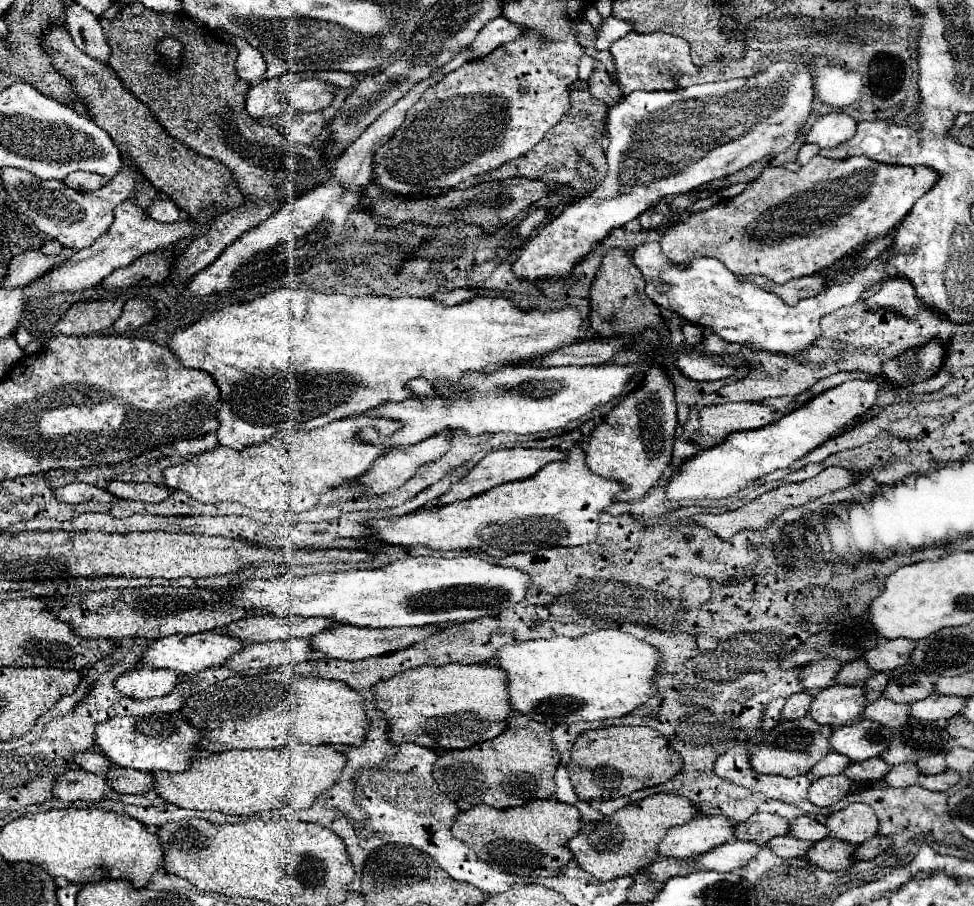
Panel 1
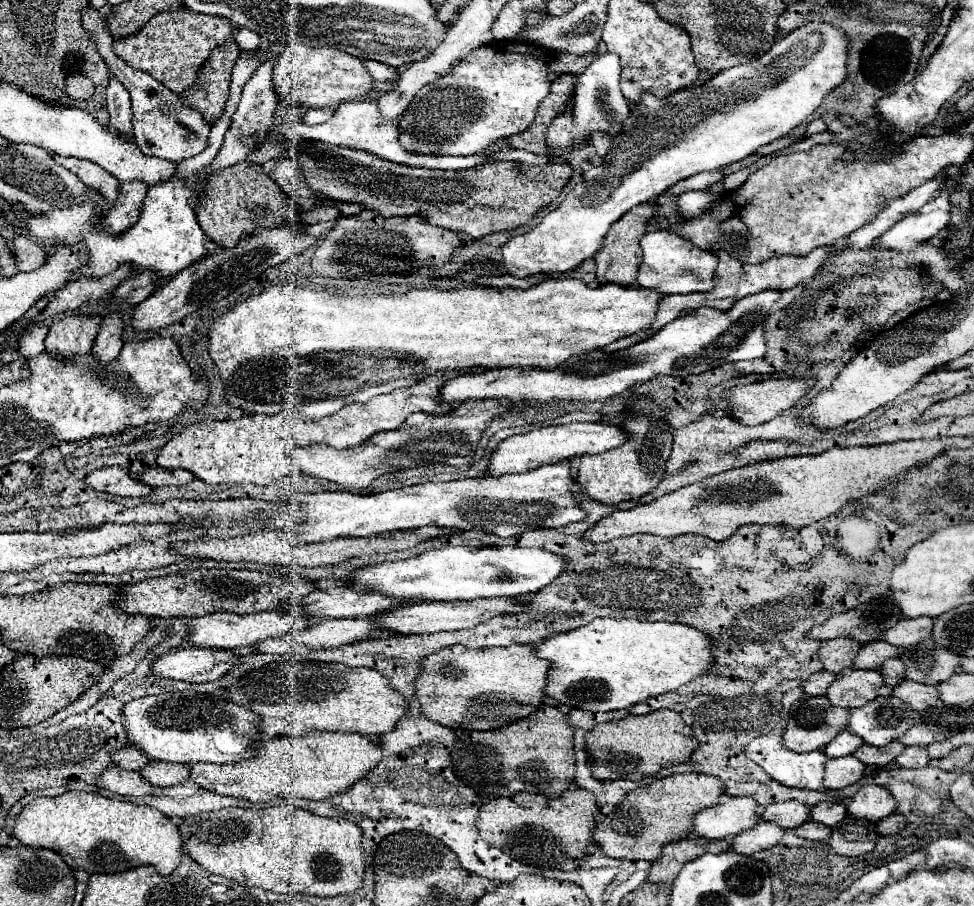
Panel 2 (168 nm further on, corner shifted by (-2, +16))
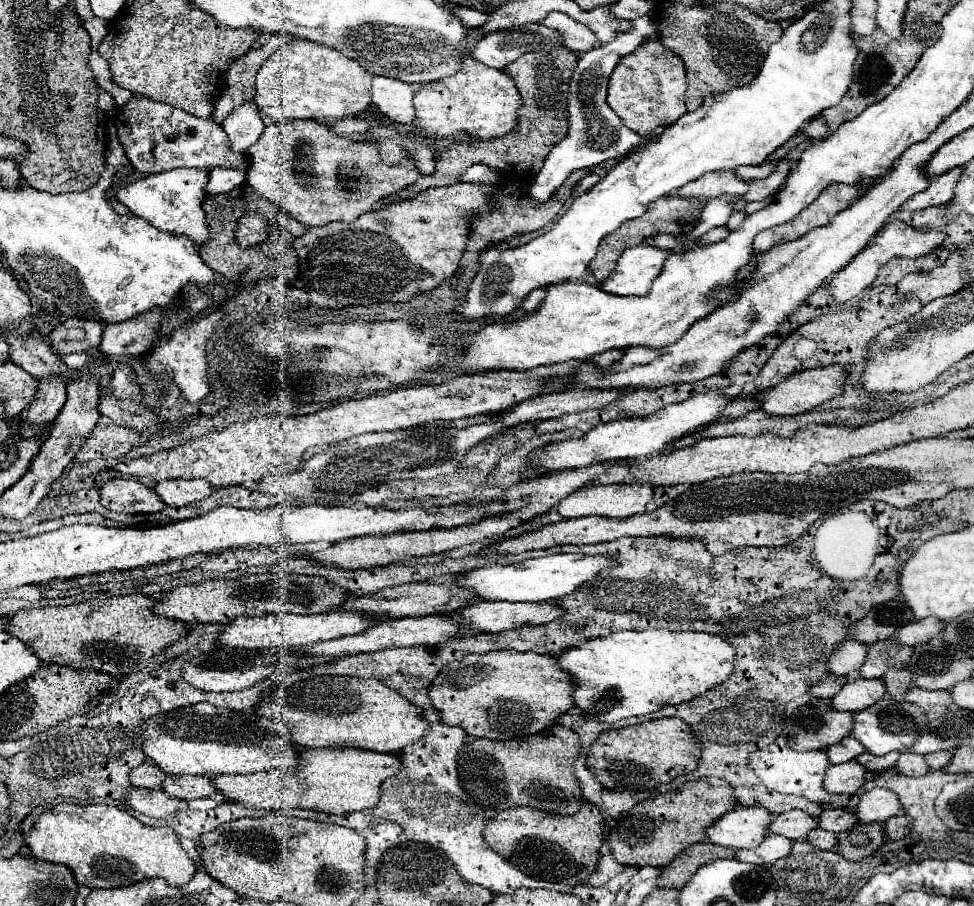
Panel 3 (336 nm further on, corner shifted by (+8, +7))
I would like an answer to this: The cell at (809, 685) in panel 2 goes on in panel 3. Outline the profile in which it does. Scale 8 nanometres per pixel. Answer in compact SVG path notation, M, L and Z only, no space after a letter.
M828 675L824 681L818 681L818 685L812 685L808 693L816 699L830 699L844 687L844 683L846 683L846 677Z

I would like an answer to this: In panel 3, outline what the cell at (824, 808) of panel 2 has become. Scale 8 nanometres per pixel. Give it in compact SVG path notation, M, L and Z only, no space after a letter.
M824 809L818 817L820 829L828 829L832 833L848 831L856 823L856 815L846 809Z

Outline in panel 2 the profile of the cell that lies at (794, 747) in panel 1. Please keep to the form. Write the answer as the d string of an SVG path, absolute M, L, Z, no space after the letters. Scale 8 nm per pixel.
M808 696L800 700L794 710L790 712L790 720L784 732L784 744L794 752L812 752L812 750L824 750L826 744L842 730L848 728L848 716L850 710L832 706L826 696Z

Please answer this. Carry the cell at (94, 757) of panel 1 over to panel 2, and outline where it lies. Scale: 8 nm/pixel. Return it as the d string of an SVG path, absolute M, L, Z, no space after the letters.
M126 746L118 752L114 752L114 764L120 766L122 770L136 770L136 772L142 772L144 766L148 766L152 760L140 750L140 748L134 748L134 746Z

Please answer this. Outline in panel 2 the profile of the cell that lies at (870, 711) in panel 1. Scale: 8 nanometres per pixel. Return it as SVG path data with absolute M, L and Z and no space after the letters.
M902 680L894 688L892 694L898 696L900 700L904 700L914 710L926 710L926 708L936 706L940 702L940 692L938 692L936 686L920 684L920 682L910 682L910 680Z

